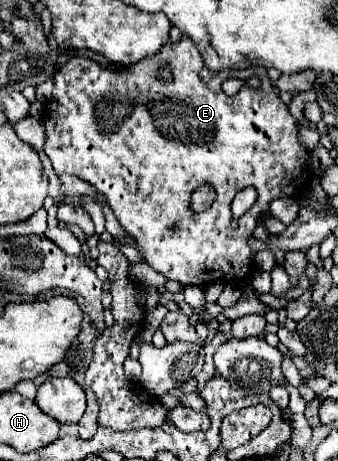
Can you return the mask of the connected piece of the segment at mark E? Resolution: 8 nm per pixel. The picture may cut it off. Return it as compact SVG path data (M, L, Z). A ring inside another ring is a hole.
M182 36L176 44L168 42L154 58L146 58L130 66L128 74L118 74L102 68L94 60L72 56L54 74L52 98L48 100L42 118L46 128L44 150L56 176L78 176L104 194L124 234L136 240L146 264L150 264L156 272L168 280L180 282L182 286L206 286L222 278L228 284L238 284L238 280L248 280L254 268L252 258L256 252L248 246L248 238L256 230L258 222L270 214L268 204L272 200L294 196L302 176L304 180L312 176L310 156L298 142L296 120L274 92L266 68L252 66L246 70L212 72L204 66L198 48L188 40L190 38ZM162 62L168 62L172 70L172 82L158 82L158 78L154 78L154 70L158 70ZM254 74L262 80L260 88L244 84L236 96L224 94L222 82L226 78L240 78L246 82ZM202 184L210 184L216 190L216 200L210 210L198 214L190 208L190 194ZM248 186L256 188L258 198L232 228L232 198Z

